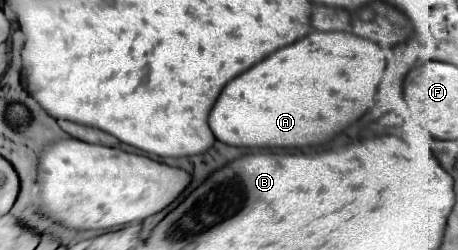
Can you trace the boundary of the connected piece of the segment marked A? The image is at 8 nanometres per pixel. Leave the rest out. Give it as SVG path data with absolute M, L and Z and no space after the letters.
M312 32L226 84L210 112L214 136L240 148L320 146L372 108L386 68L384 50L352 32Z

